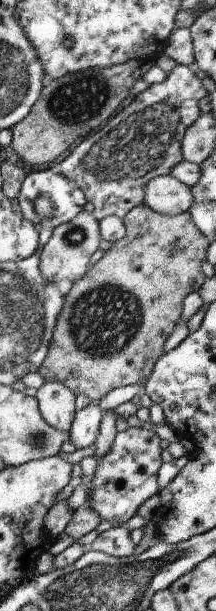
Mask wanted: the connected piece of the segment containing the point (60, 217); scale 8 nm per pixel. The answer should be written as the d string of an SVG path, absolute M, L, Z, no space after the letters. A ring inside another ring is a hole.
M28 170L27 175L23 181L21 181L20 193L17 197L17 203L21 207L21 213L23 217L27 217L27 220L33 221L35 226L40 231L39 242L41 244L46 243L51 238L53 229L62 225L64 222L71 221L77 213L80 213L84 209L86 203L85 195L79 187L71 184L61 173L52 170ZM41 195L47 195L51 205L53 205L53 213L51 217L39 217L35 213L35 199L39 199Z

